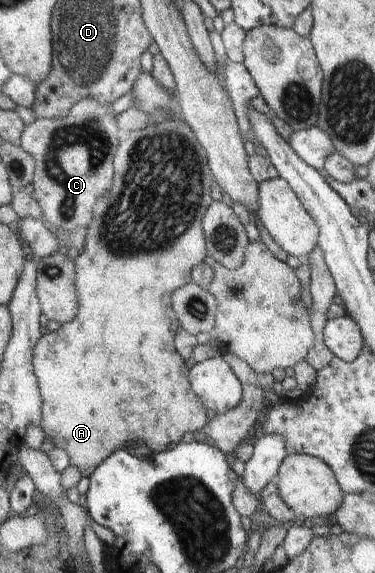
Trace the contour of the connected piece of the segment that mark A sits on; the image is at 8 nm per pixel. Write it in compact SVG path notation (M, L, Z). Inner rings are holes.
M182 118L166 119L156 123L156 126L148 126L142 130L124 133L119 141L114 162L116 162L116 178L112 180L112 188L96 202L92 222L86 228L86 246L82 252L78 253L78 258L73 260L76 272L76 296L78 296L78 304L80 304L78 314L72 322L63 324L58 330L45 330L42 338L32 350L33 370L42 400L42 422L40 422L39 427L43 430L46 438L50 438L54 442L54 447L64 448L64 452L70 456L70 464L74 464L80 470L82 477L89 477L115 450L124 449L126 442L144 443L152 453L166 452L168 446L177 445L186 432L200 431L208 422L205 406L190 388L189 369L184 363L185 360L175 348L174 337L175 332L179 329L179 322L171 300L175 290L193 282L190 274L192 268L204 263L208 255L206 239L202 230L202 217L213 201L210 196L210 184L214 178L209 169L206 152L202 148L202 144L198 142L196 134L192 132L192 128ZM166 174L174 174L172 176L174 190L170 192L168 200L164 200L164 176Z

